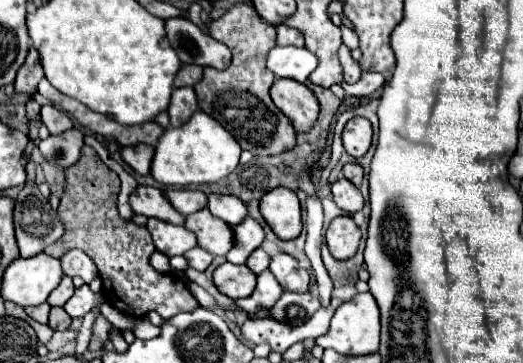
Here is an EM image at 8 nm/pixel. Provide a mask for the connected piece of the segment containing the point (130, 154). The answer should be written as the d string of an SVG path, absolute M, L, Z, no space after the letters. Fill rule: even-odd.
M135 144L135 146L127 146L121 150L123 160L137 172L137 174L149 174L151 168L151 160L153 160L153 146L149 144Z

